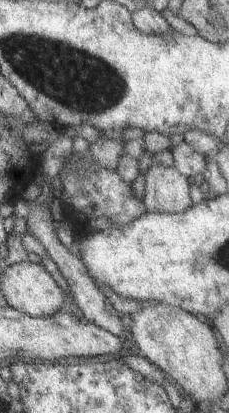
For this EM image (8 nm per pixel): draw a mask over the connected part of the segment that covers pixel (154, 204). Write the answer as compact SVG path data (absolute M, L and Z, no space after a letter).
M152 164L145 171L145 191L142 205L146 212L178 213L193 205L190 199L191 181L174 166Z

